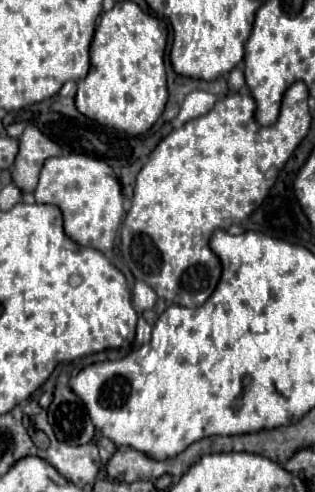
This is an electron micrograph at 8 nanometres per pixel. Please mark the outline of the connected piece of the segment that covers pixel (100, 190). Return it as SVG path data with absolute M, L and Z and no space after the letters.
M80 153L50 157L42 167L34 197L38 203L52 203L62 209L64 231L72 241L84 247L94 247L102 253L112 249L126 211L122 185L108 163Z

